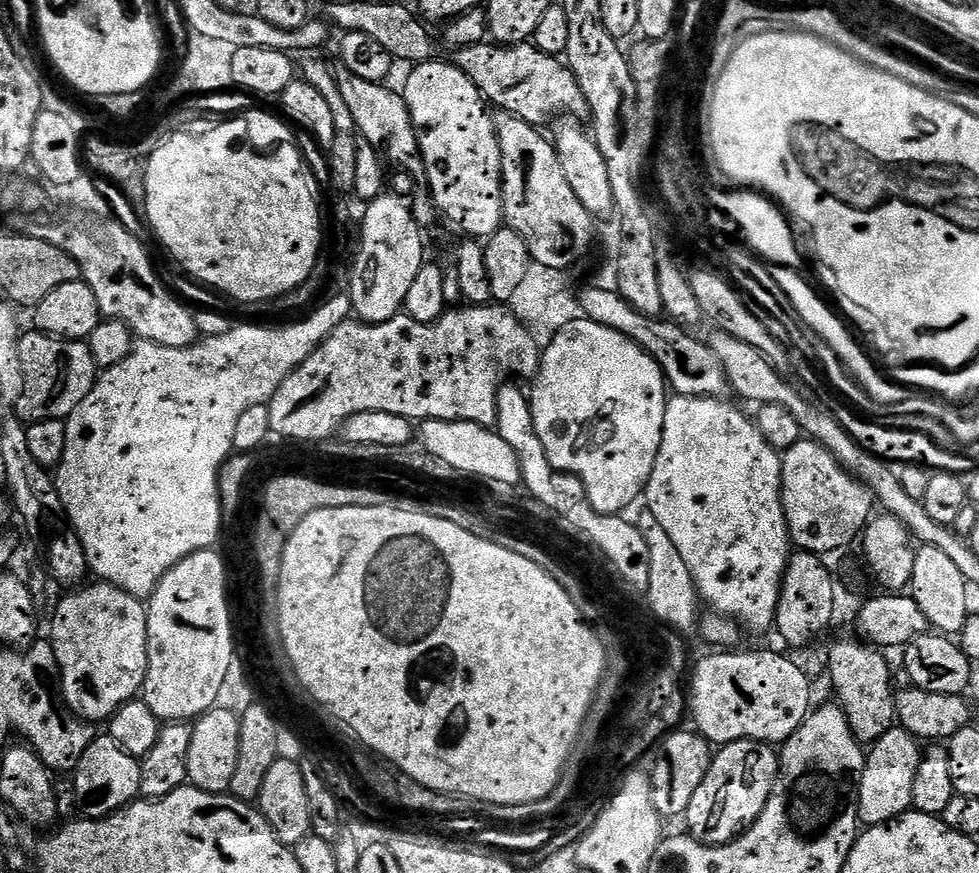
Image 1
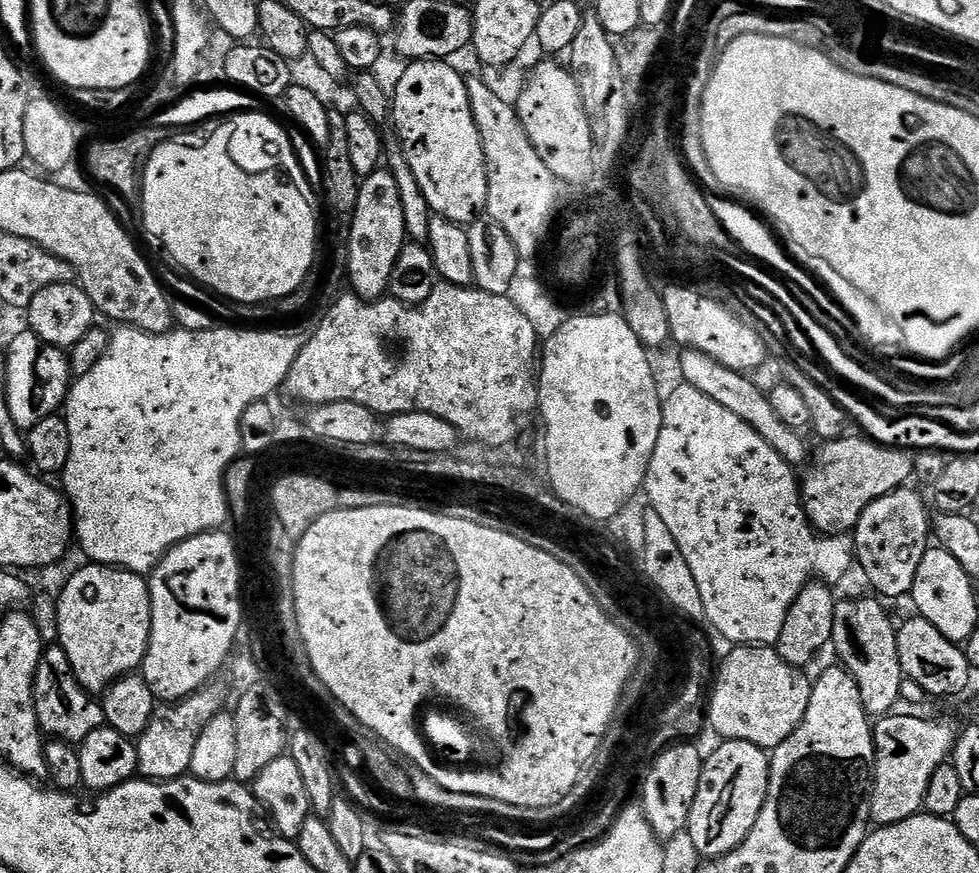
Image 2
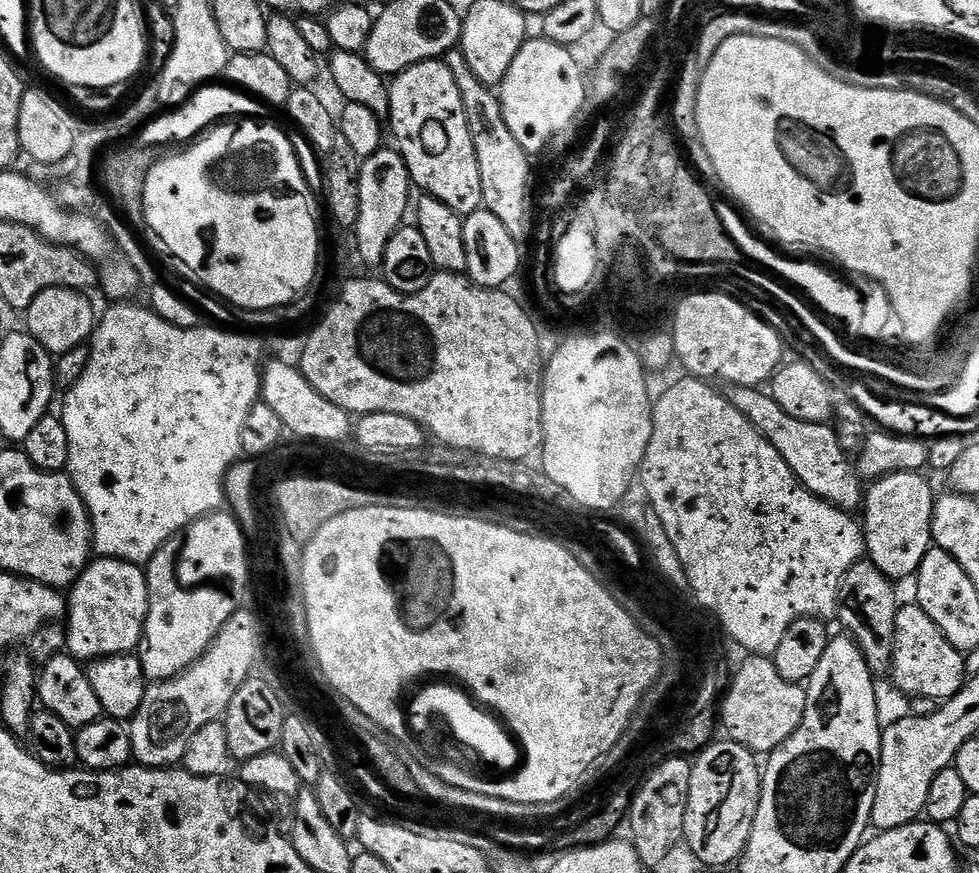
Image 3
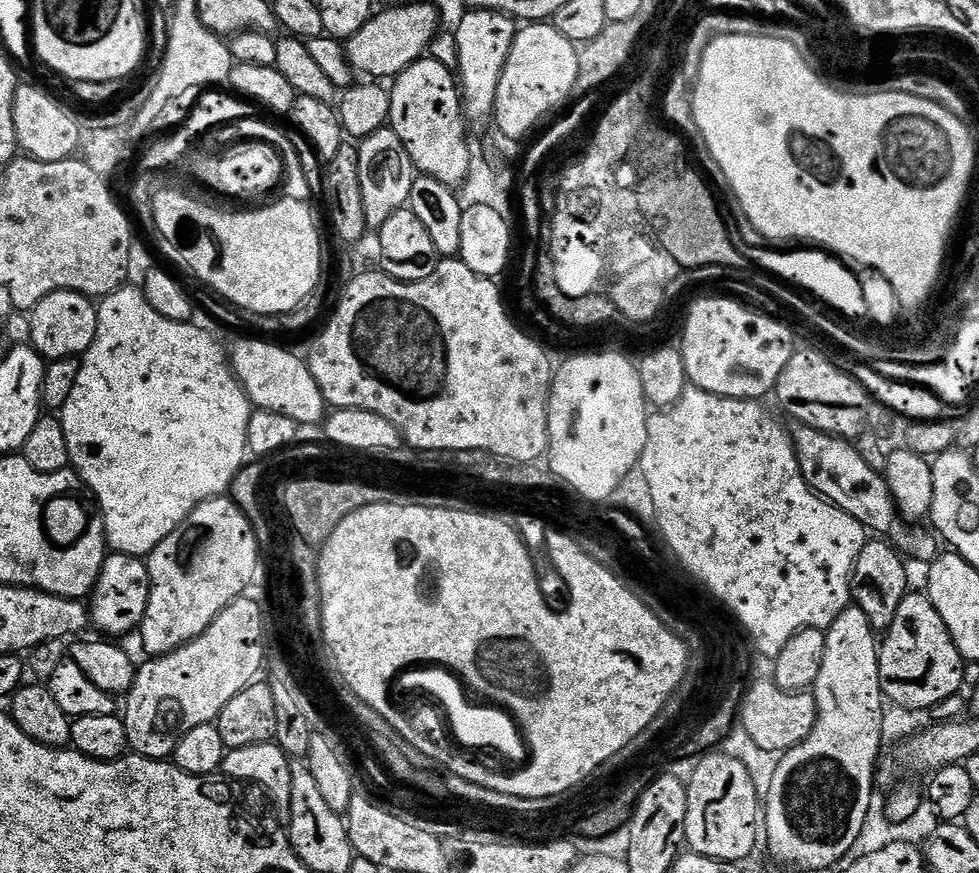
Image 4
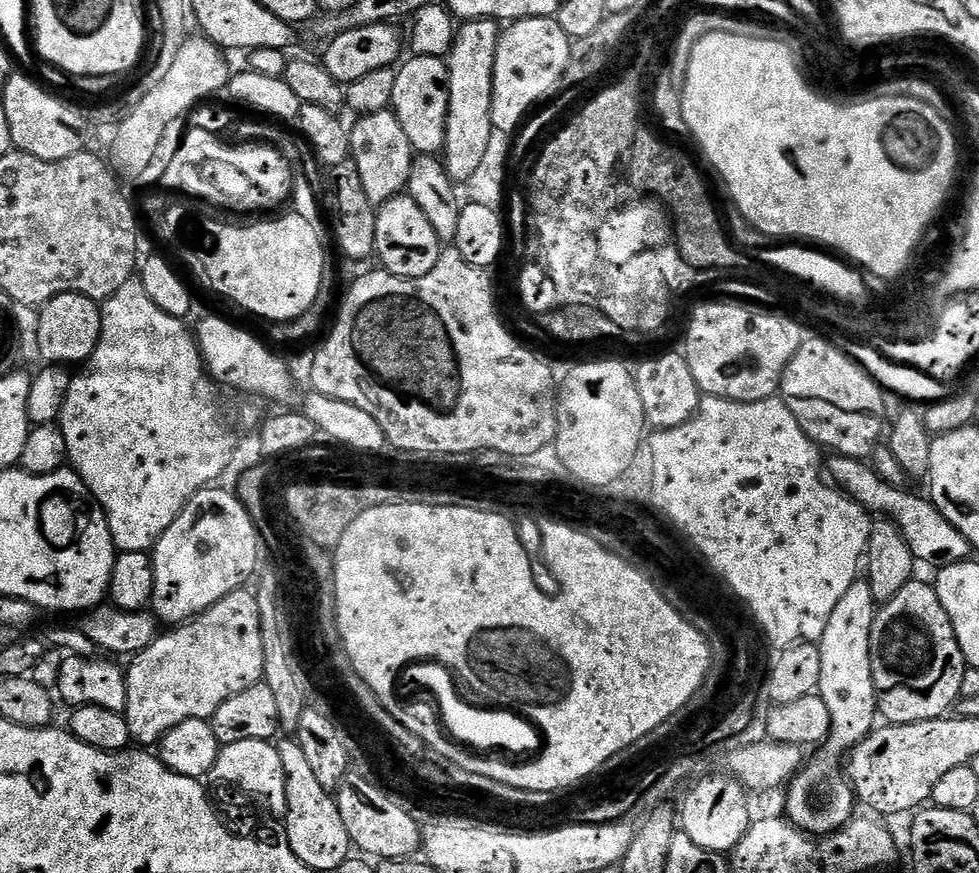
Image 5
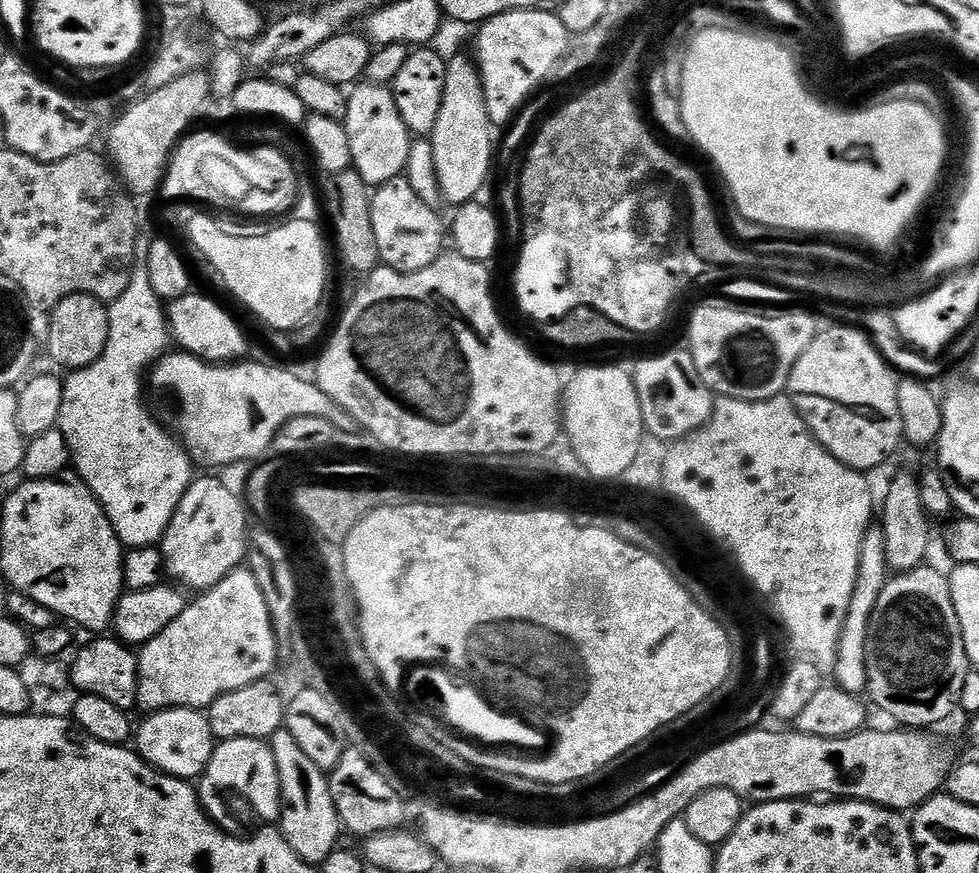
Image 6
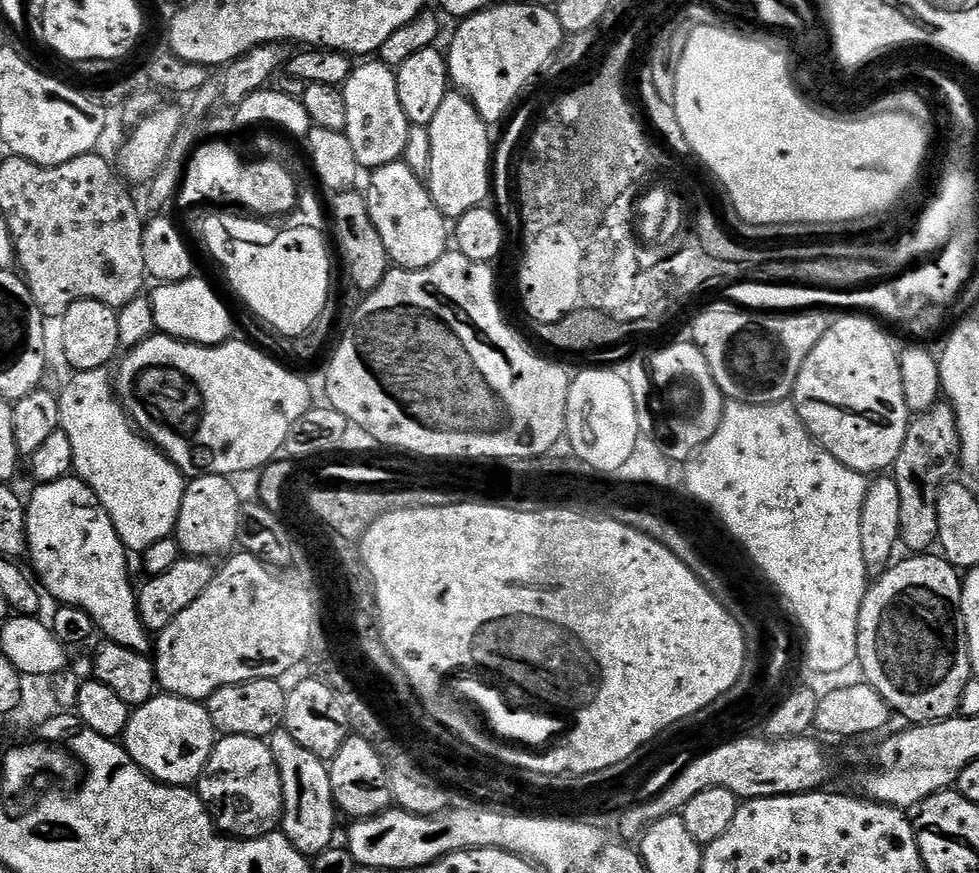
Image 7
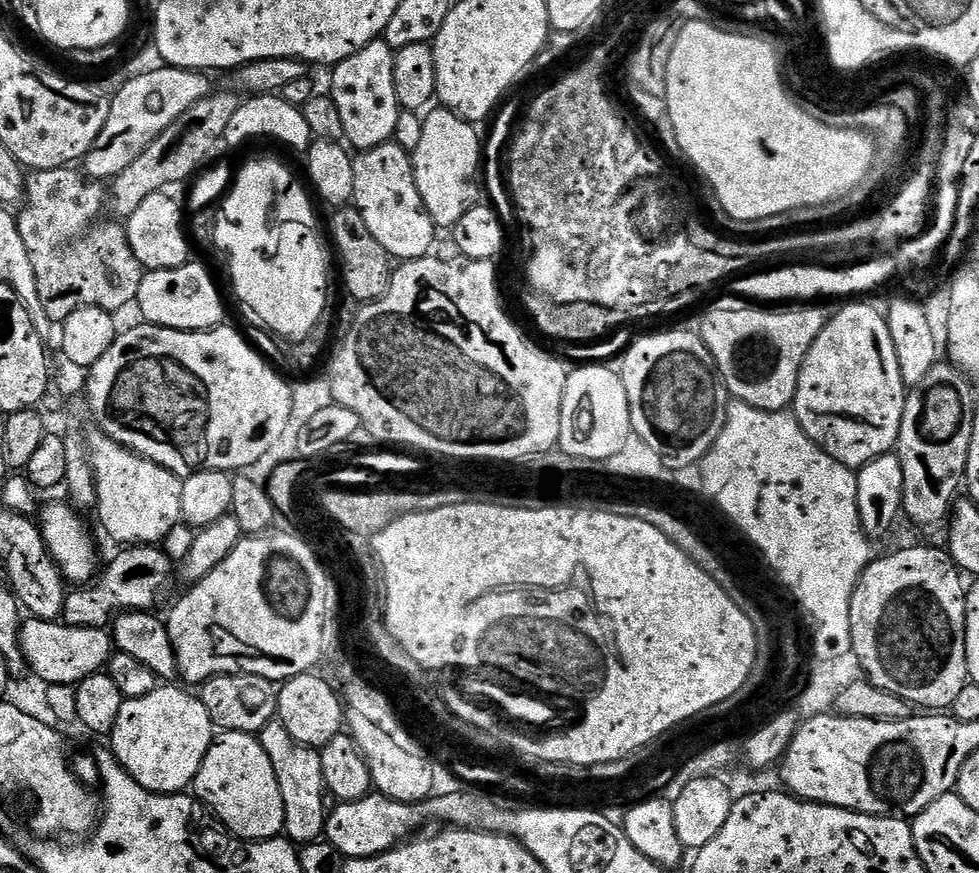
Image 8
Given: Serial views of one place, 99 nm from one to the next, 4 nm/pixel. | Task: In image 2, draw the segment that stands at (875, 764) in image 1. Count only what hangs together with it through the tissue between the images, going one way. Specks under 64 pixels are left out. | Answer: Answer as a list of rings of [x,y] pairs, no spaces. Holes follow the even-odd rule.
[[[889,714],[875,721],[872,741],[876,747],[876,765],[872,771],[872,819],[876,826],[897,824],[906,818],[917,815],[923,809],[926,786],[934,778],[934,770],[949,759],[958,735],[957,725],[948,720],[927,720],[924,716],[896,716]]]

